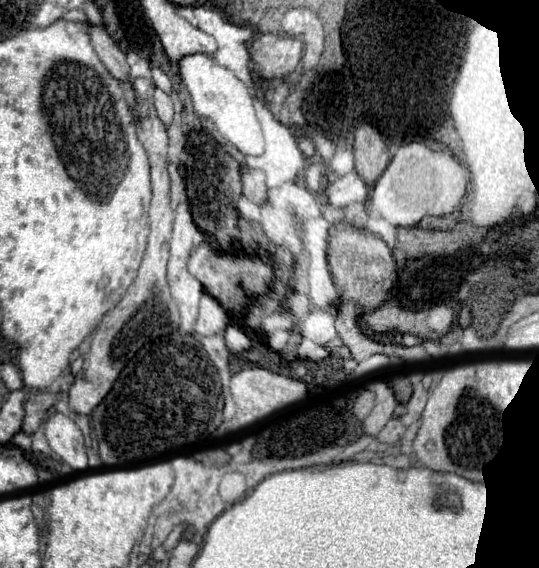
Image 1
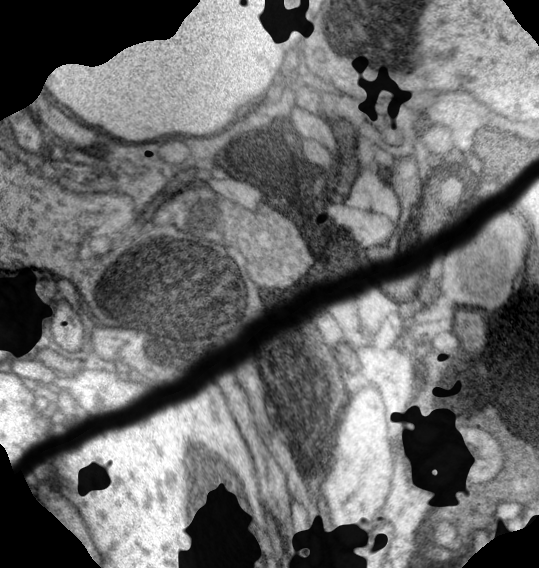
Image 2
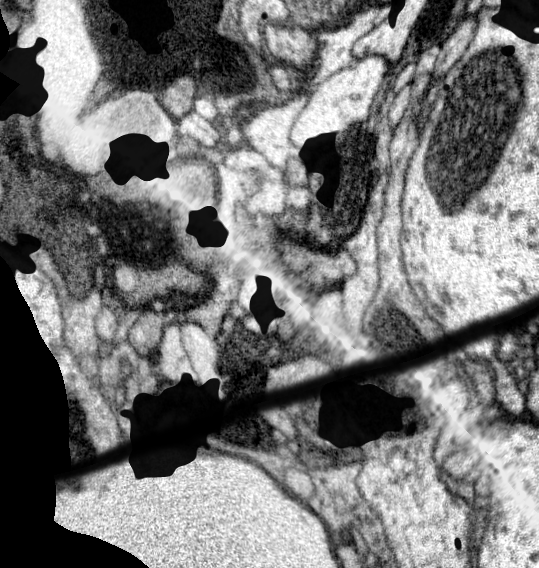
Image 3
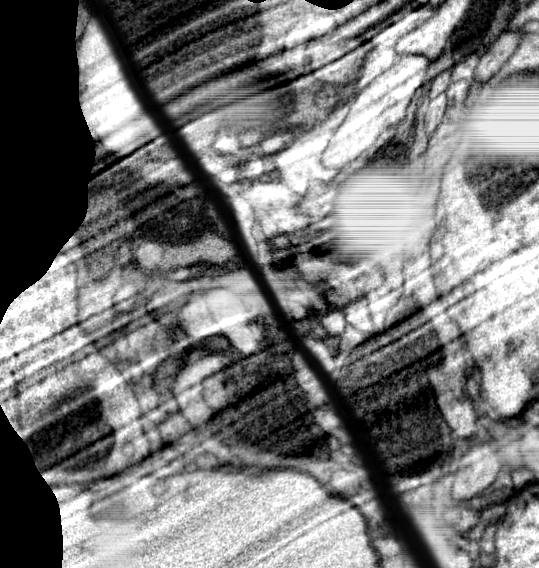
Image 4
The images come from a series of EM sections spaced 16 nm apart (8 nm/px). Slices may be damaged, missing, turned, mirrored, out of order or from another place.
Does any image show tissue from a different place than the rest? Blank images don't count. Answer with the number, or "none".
none

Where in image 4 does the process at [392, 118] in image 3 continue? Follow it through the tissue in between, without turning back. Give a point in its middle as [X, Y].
[435, 113]

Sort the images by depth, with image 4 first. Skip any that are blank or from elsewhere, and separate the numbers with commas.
4, 1, 3, 2

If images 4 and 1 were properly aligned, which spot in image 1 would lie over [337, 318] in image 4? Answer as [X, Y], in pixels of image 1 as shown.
[233, 332]

